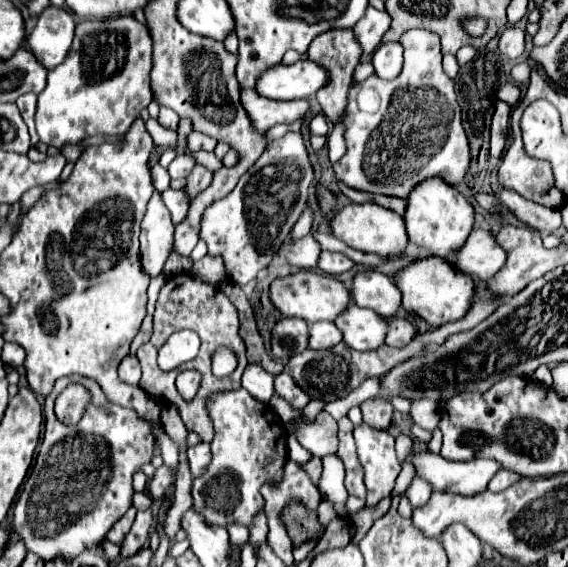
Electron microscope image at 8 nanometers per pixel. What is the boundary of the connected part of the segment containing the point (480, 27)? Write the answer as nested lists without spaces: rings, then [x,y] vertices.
[[[482,17],[470,18],[463,23],[463,27],[471,33],[471,35],[483,35],[487,26],[487,20]]]

